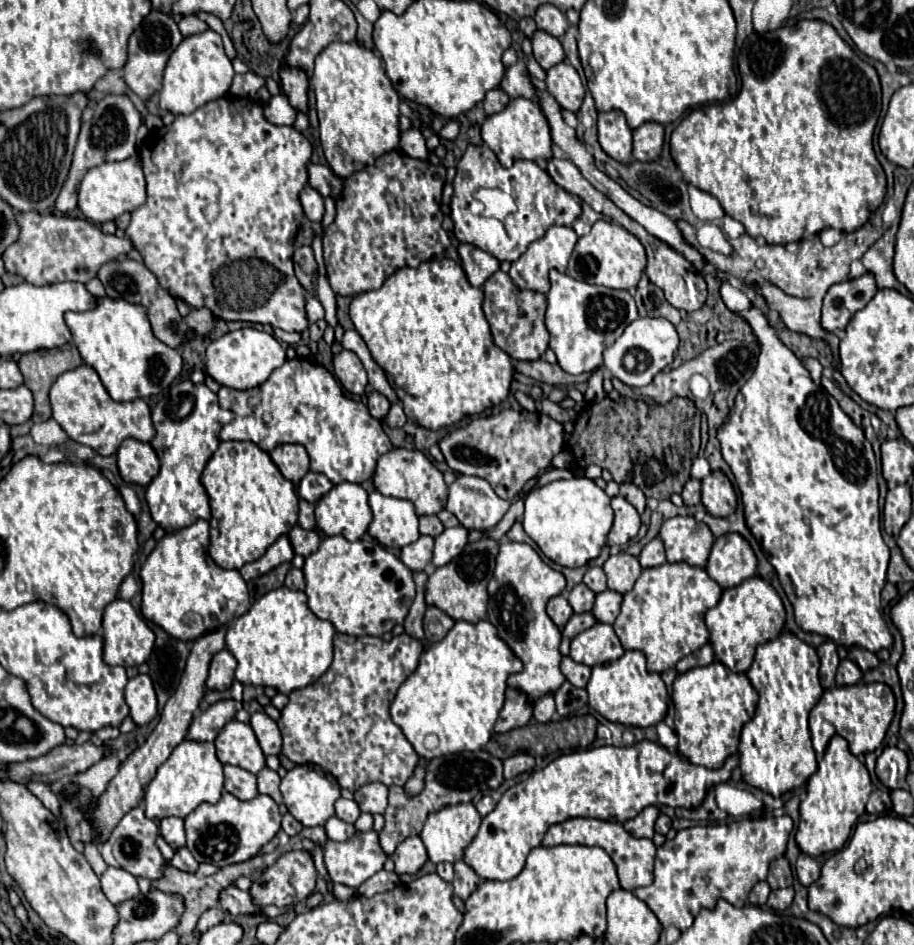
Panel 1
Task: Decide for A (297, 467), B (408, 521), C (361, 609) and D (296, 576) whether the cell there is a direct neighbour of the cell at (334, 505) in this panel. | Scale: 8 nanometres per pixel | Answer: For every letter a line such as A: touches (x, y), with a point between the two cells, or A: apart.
A: apart
B: touches (371, 511)
C: touches (343, 536)
D: apart

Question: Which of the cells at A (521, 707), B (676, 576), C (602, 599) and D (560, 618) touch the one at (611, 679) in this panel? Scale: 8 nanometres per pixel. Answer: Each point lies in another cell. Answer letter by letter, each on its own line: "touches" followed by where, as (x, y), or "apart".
A: apart
B: touches (645, 658)
C: apart
D: apart

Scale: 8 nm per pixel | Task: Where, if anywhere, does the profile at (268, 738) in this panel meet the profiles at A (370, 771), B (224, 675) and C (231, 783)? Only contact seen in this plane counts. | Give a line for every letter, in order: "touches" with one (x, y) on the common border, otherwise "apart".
A: touches (280, 734)
B: apart
C: apart

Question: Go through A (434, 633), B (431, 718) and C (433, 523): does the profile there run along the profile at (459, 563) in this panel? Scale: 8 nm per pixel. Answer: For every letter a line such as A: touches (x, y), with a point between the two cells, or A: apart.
A: touches (443, 611)
B: touches (469, 621)
C: apart

